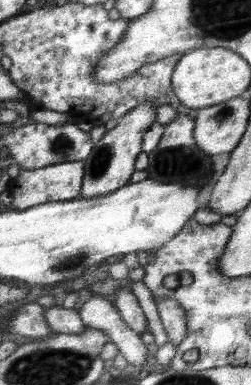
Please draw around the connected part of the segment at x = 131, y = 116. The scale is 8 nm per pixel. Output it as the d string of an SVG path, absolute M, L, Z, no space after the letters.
M160 96L155 100L145 101L137 107L131 109L123 117L118 118L118 123L111 129L106 130L103 137L99 140L95 152L87 157L85 166L87 176L84 177L84 188L81 190L81 197L93 198L100 197L106 193L115 192L125 186L135 172L137 157L143 152L144 134L156 122L155 102L165 102L165 96Z

